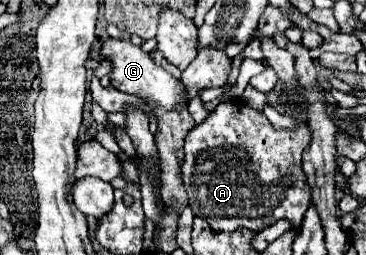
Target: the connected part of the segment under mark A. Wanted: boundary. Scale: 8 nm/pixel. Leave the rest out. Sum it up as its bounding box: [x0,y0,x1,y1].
[181,99,311,233]

